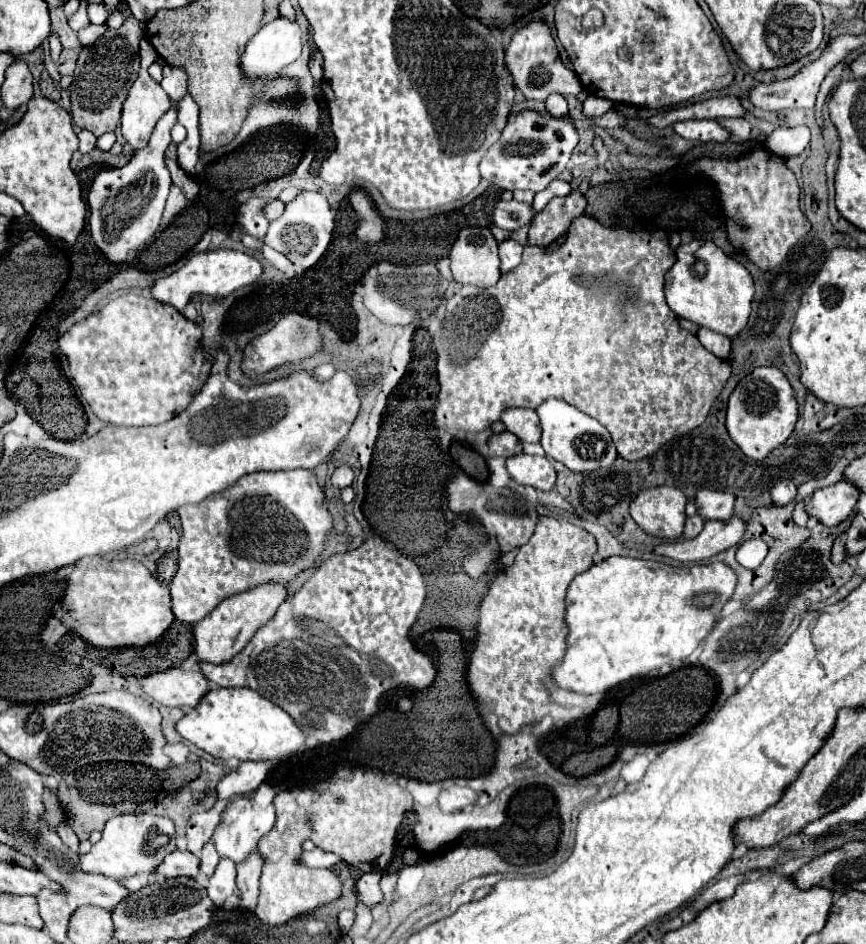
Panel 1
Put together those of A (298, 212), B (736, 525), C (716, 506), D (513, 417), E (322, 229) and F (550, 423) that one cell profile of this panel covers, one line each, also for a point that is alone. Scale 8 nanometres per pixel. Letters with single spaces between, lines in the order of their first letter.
A E
B
C
D
F

